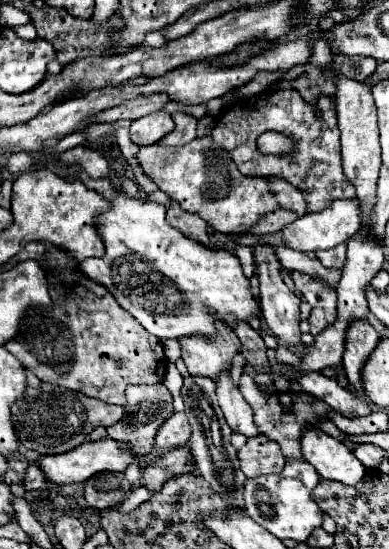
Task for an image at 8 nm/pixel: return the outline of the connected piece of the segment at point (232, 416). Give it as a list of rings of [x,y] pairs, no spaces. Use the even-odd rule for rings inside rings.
[[[224,369],[222,375],[216,381],[216,397],[218,397],[218,403],[224,411],[224,417],[226,417],[228,425],[232,427],[232,431],[244,433],[248,437],[258,435],[254,419],[252,419],[252,407],[242,397],[240,389],[232,383],[230,369]]]

